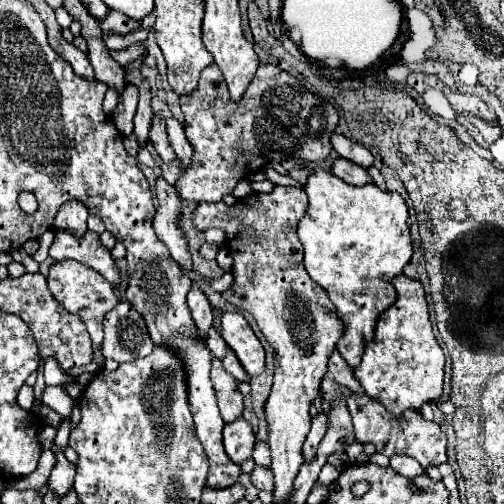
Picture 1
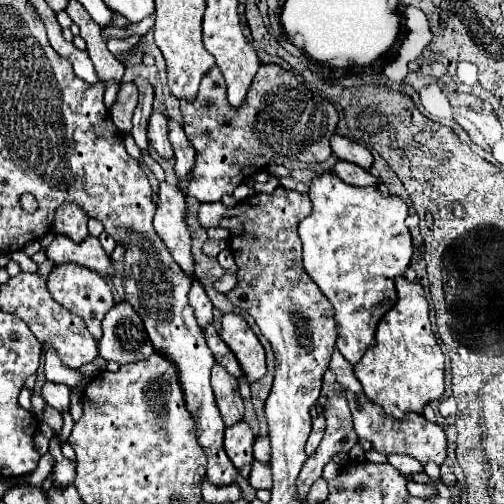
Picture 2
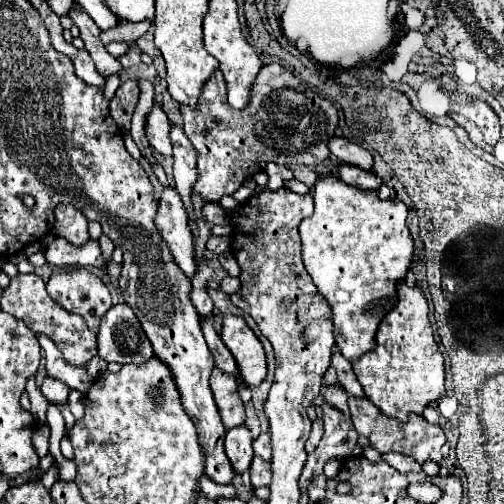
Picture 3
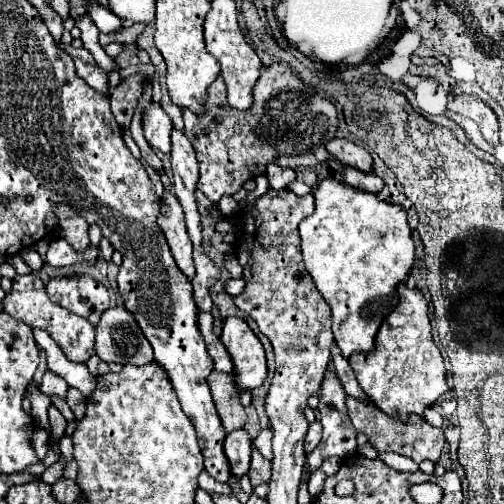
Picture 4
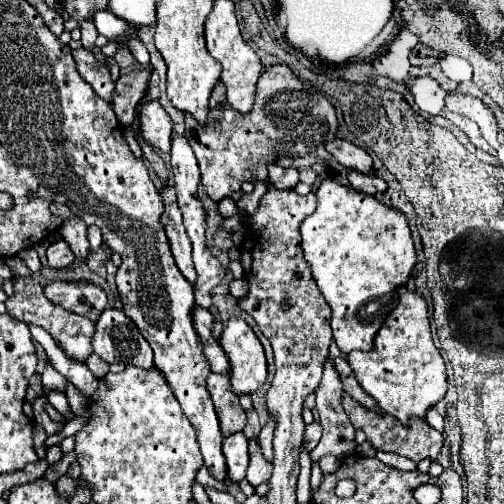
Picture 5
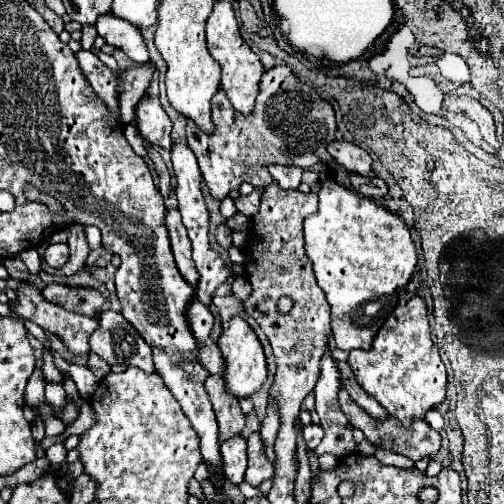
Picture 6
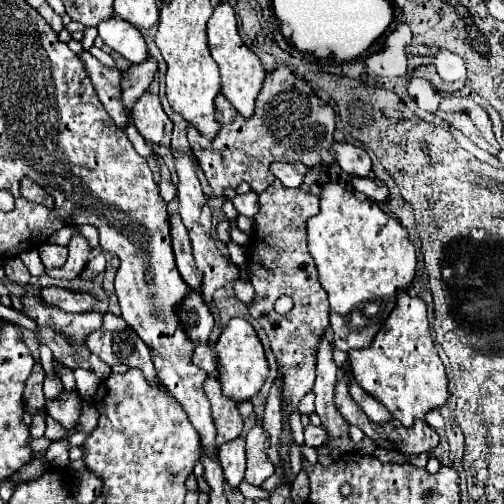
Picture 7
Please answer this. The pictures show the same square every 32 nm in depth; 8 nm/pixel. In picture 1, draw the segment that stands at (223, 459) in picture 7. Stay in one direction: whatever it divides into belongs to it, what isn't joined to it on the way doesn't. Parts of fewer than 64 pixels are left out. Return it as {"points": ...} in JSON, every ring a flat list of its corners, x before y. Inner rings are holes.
{"points":[[240,416,234,422,226,424,224,430,222,430,222,436,224,436,226,454,236,464,242,464,246,458,252,458,252,450,254,450,256,438,254,438,254,430,248,424,248,420,244,420]]}

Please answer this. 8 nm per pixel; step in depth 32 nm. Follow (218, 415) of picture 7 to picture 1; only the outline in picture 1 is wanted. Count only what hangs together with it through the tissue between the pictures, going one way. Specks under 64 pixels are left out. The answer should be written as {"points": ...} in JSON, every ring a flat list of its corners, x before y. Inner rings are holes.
{"points":[[212,356,212,372,210,372,216,398,218,398,218,408,224,418,224,422,232,422,234,418,242,416,242,394,238,390,238,382,234,376,226,374,220,360]]}

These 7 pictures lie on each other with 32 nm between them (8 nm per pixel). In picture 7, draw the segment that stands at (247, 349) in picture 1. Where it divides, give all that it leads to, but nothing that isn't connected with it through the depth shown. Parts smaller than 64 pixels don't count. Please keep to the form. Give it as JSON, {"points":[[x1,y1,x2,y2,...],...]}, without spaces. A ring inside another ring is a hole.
{"points":[[232,318,224,332,220,334,216,342,218,352,218,364,220,364,220,382,226,396,234,398,236,402,250,400,266,382,268,378,268,364,262,350,262,344,254,332,254,328,244,318]]}

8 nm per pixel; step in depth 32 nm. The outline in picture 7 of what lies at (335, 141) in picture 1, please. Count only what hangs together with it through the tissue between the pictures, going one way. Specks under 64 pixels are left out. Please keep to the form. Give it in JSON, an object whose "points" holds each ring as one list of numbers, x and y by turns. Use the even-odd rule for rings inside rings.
{"points":[[334,142,330,146,330,154,336,158,336,162,344,172,354,176,370,176,372,160,366,150,348,142]]}

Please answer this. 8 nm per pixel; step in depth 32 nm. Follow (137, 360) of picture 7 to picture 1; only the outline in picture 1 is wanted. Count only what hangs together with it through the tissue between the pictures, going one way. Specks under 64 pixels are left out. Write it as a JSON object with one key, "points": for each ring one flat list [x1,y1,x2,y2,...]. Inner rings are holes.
{"points":[[120,302,104,318,102,354,118,364,144,358,152,352,150,332,144,318,130,302]]}

